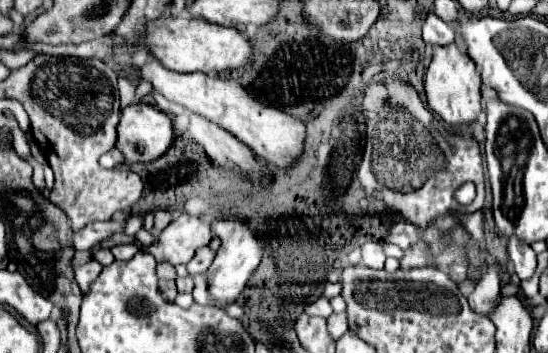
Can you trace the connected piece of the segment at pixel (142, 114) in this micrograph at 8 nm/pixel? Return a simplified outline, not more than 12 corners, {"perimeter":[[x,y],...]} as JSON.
{"perimeter":[[139,102],[121,110],[115,148],[153,162],[173,140],[171,120]]}

